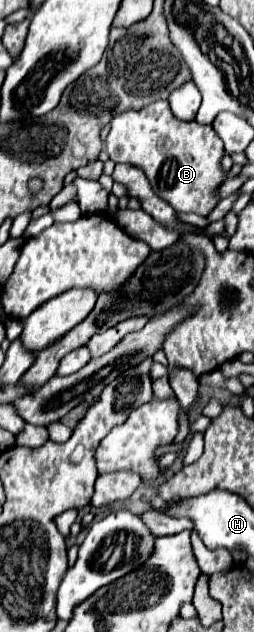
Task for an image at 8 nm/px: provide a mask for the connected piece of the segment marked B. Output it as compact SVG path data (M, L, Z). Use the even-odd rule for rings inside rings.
M153 102L147 108L141 110L127 110L123 114L117 114L111 120L111 130L105 138L105 152L115 164L131 164L145 172L149 178L149 184L153 192L163 198L175 212L195 212L203 218L209 216L209 212L219 204L219 186L225 182L227 174L221 168L221 158L225 156L223 142L213 134L211 126L201 126L195 120L193 122L181 122L173 116L169 102Z

